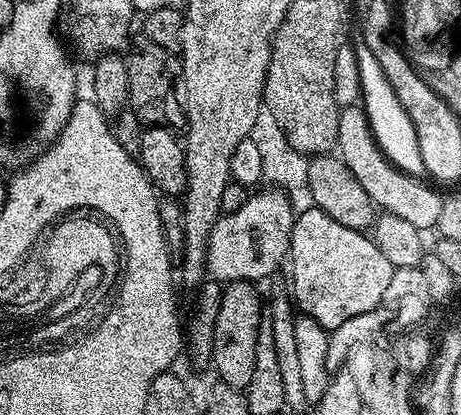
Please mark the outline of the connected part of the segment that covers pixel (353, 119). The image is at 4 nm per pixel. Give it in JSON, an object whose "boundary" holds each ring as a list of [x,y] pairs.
{"boundary":[[[362,104],[357,106],[344,106],[338,111],[340,125],[336,127],[337,157],[356,176],[360,188],[368,192],[368,196],[374,201],[379,211],[398,216],[412,228],[423,232],[433,231],[440,220],[440,208],[443,195],[433,190],[433,185],[425,186],[422,180],[406,174],[386,158],[384,152],[378,146],[373,136],[373,130],[369,124],[369,118]]]}

